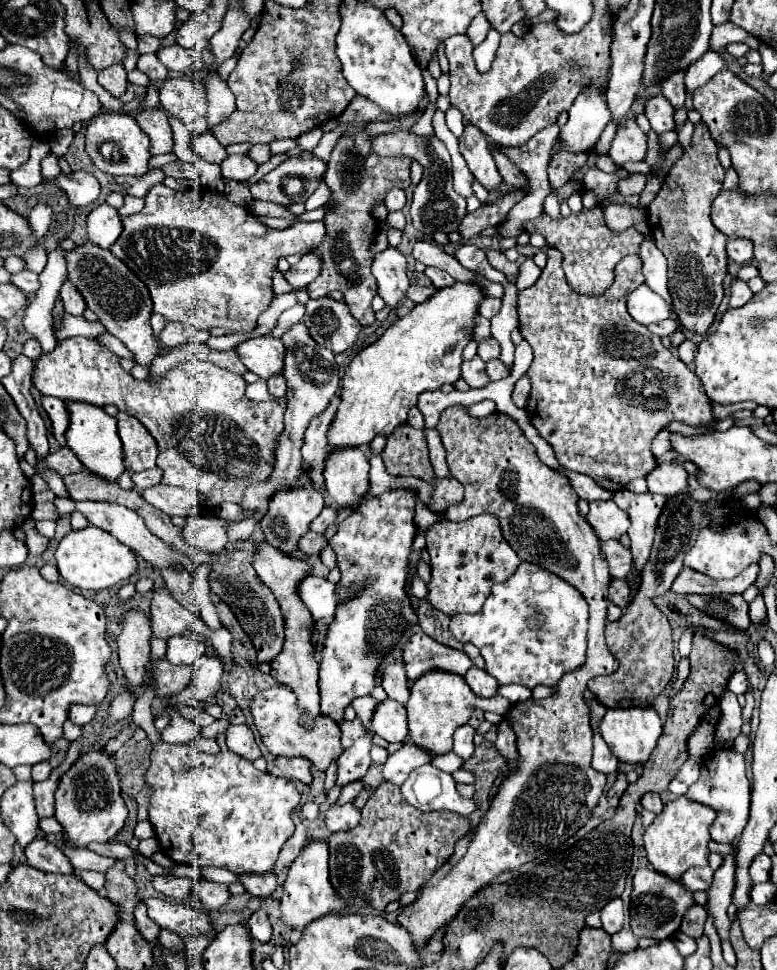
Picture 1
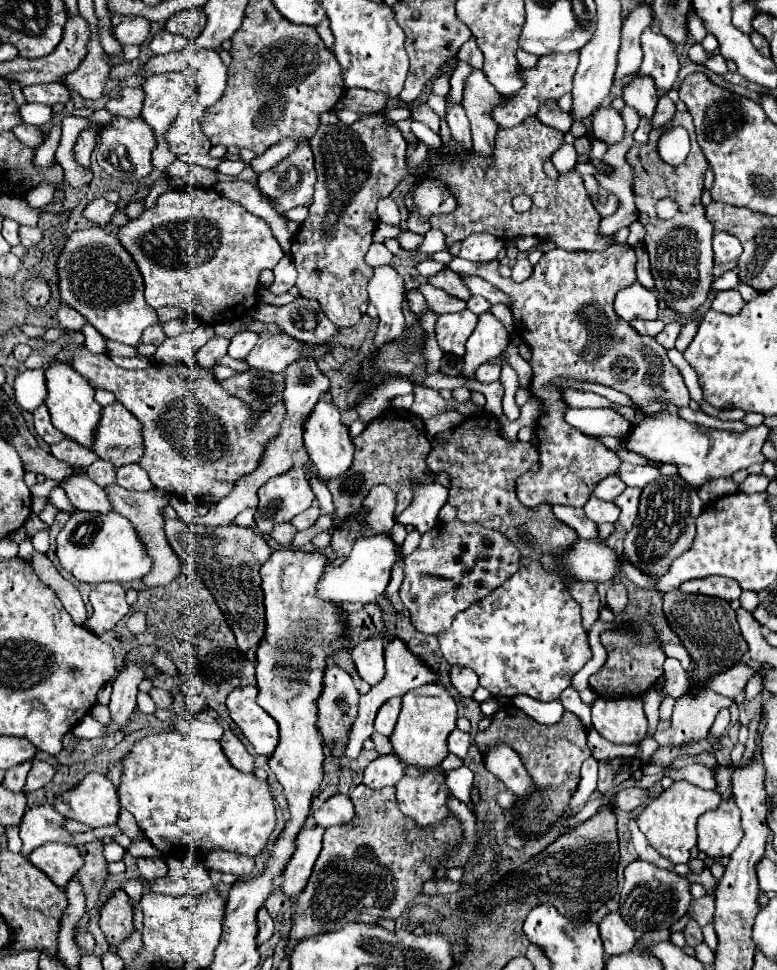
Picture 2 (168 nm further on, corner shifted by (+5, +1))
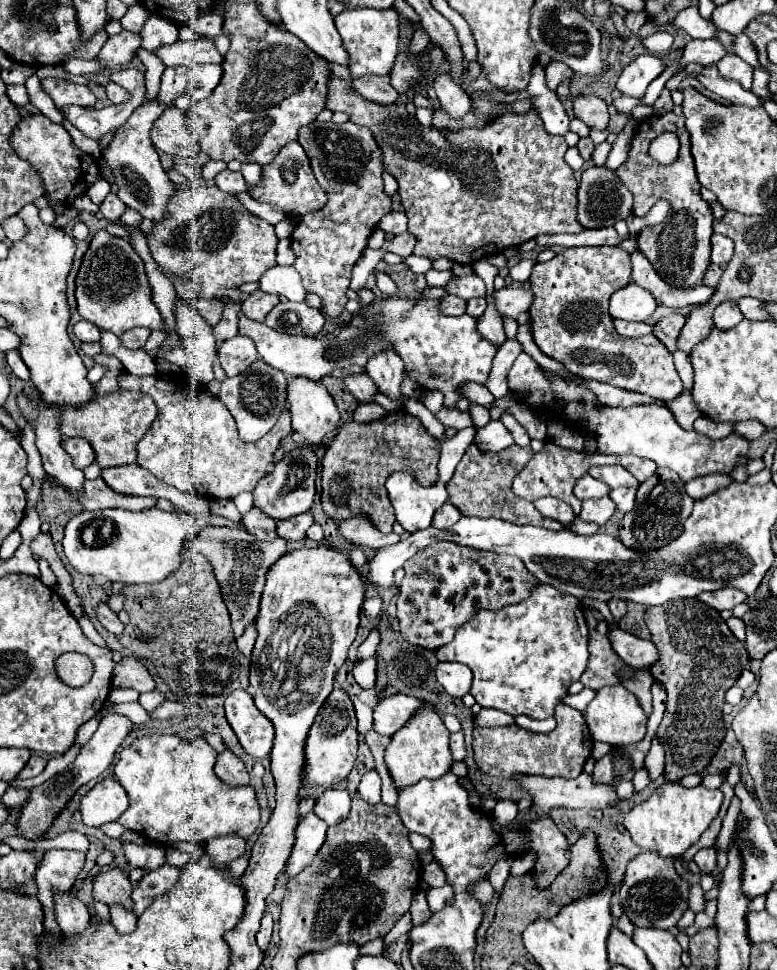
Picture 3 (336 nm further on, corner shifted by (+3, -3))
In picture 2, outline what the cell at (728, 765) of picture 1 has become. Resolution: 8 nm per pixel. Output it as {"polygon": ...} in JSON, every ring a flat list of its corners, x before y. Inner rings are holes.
{"polygon":[[732,794,722,798,718,810,698,818,698,848,708,856,730,856,742,840,740,812]]}

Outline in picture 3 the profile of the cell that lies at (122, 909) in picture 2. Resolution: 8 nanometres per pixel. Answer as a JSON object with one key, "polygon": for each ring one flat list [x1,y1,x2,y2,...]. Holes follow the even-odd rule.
{"polygon":[[106,868,94,878,94,888,92,888,94,900,132,908,130,894,132,894,132,884,128,880,128,874,120,868]]}

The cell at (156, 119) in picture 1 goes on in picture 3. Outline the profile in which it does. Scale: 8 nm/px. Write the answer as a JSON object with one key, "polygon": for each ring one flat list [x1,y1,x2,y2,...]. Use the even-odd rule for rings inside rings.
{"polygon":[[110,82,110,84,106,86,106,94,108,94,108,100,110,100,112,104,122,104,122,102,126,102,126,100,130,98,128,90,126,90,126,88,120,88,120,86,114,84,114,82]]}

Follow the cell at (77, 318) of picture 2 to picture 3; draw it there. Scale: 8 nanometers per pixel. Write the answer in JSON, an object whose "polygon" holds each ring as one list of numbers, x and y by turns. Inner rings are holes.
{"polygon":[[86,320,76,322,74,334,80,342,98,342,100,340,100,330,92,322,86,322]]}

